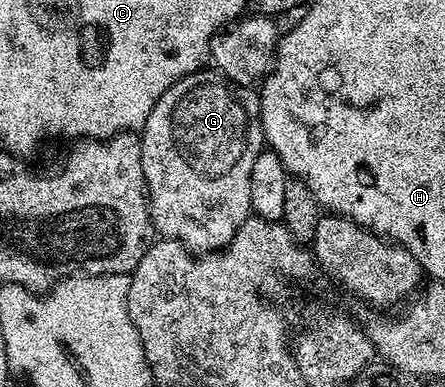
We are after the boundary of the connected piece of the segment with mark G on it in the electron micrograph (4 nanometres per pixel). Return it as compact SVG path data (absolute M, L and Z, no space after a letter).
M199 69L192 74L186 75L176 85L172 85L156 101L152 113L148 113L148 121L140 129L140 138L142 141L142 164L144 165L144 181L146 182L146 196L150 199L150 219L154 222L155 232L159 236L175 239L190 248L195 253L213 253L221 251L236 237L240 225L245 219L251 218L250 198L248 192L250 189L250 179L252 178L252 165L256 157L264 149L264 136L262 133L262 108L260 106L260 95L253 86L234 83L224 75L218 74L217 70Z

